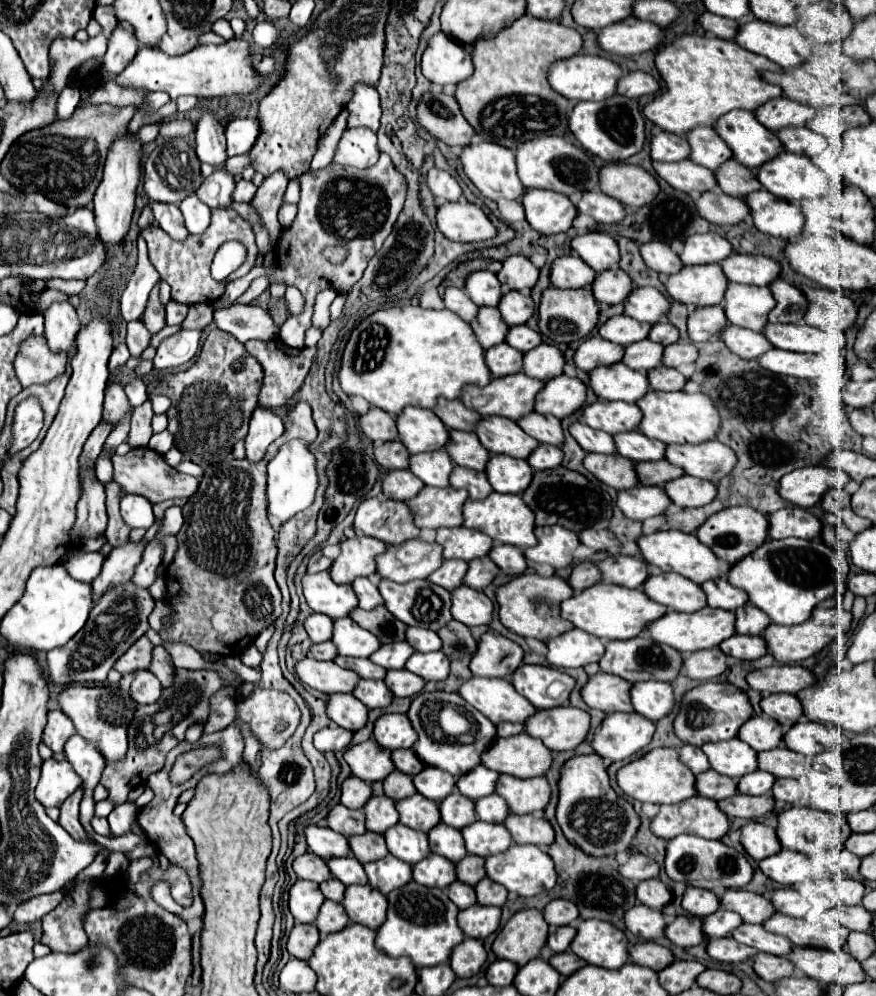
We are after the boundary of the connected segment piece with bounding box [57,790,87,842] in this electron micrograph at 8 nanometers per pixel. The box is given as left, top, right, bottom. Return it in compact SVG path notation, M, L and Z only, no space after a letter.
M77 790L73 796L69 796L63 802L63 806L59 808L61 814L59 814L59 820L57 822L69 832L69 836L73 840L85 842L87 840L87 832L83 830L83 826L79 822L79 802L81 802L81 798L83 798L83 792L81 790Z

